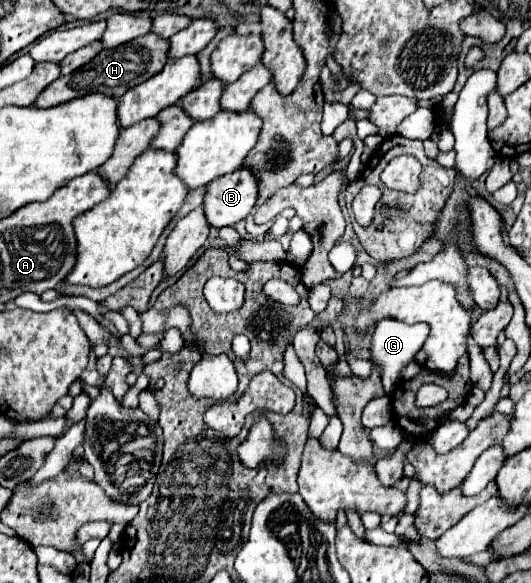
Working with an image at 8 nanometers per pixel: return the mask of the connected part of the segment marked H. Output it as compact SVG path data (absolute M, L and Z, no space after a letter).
M155 33L141 35L127 45L115 47L115 49L103 49L97 57L93 57L89 63L79 67L77 71L55 79L41 95L39 101L35 101L35 107L55 107L91 93L101 93L113 99L119 99L125 91L131 87L147 81L149 77L157 75L165 63L167 63L167 45L169 41L161 41L161 37L155 37Z

